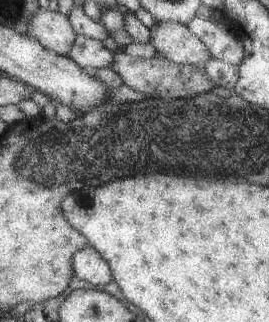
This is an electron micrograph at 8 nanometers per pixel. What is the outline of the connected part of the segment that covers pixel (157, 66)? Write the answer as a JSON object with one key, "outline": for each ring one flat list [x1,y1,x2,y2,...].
{"outline":[[117,50,112,54,112,64,108,68,116,72,122,79,123,84,126,84,134,92,142,92,146,97,151,95,158,100,192,98,199,94,208,93,208,90,214,86,212,80,206,78,203,70,195,66,174,64,160,56,142,59,127,55,123,50]]}

